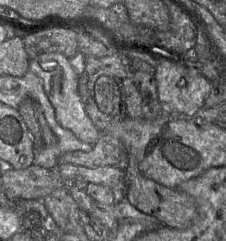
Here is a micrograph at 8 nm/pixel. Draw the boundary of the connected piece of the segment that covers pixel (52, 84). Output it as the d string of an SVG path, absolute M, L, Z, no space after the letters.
M44 53L30 60L29 70L39 76L43 89L55 110L59 124L70 130L81 141L94 145L100 138L101 132L95 127L87 115L78 92L79 76L72 68L70 61L61 53Z

